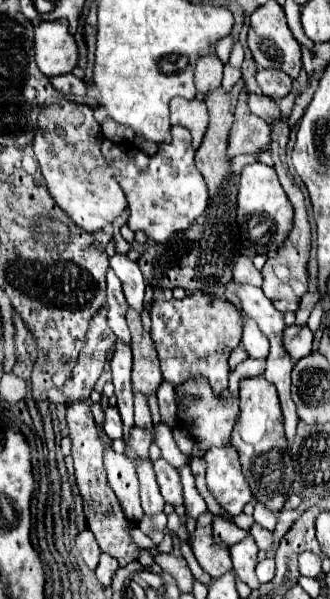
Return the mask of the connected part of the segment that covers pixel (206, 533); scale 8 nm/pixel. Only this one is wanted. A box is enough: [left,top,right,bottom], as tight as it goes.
[190,514,232,578]

